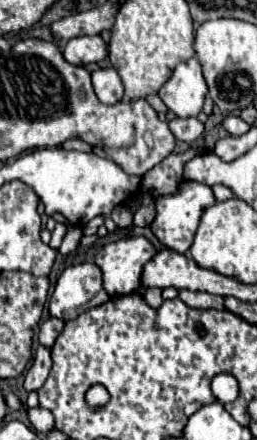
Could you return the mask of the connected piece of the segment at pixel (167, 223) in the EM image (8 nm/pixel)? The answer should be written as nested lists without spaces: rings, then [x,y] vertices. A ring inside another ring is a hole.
[[[183,181],[179,185],[179,191],[177,195],[171,195],[171,197],[157,197],[155,199],[155,205],[157,205],[157,217],[155,221],[151,223],[151,231],[153,235],[167,247],[167,249],[173,249],[177,253],[185,253],[191,243],[193,243],[193,237],[195,237],[195,231],[197,231],[197,225],[199,225],[199,219],[201,219],[201,213],[211,207],[215,203],[215,197],[213,197],[213,191],[209,185],[201,185],[201,183],[195,183],[195,181]]]

